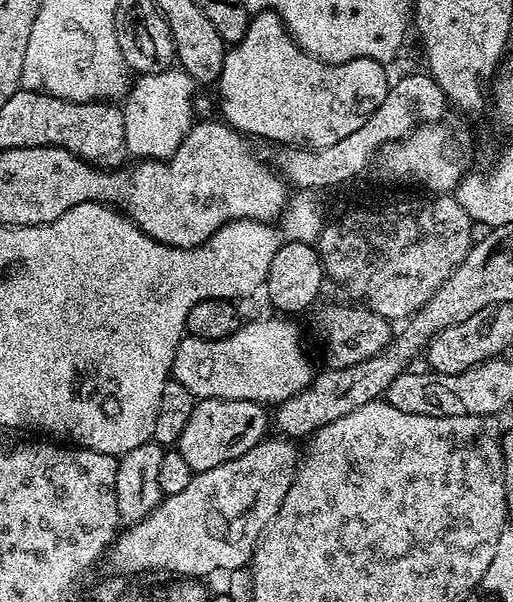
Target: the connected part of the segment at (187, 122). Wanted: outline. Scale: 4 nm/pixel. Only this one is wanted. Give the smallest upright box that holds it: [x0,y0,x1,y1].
[121,67,195,159]

